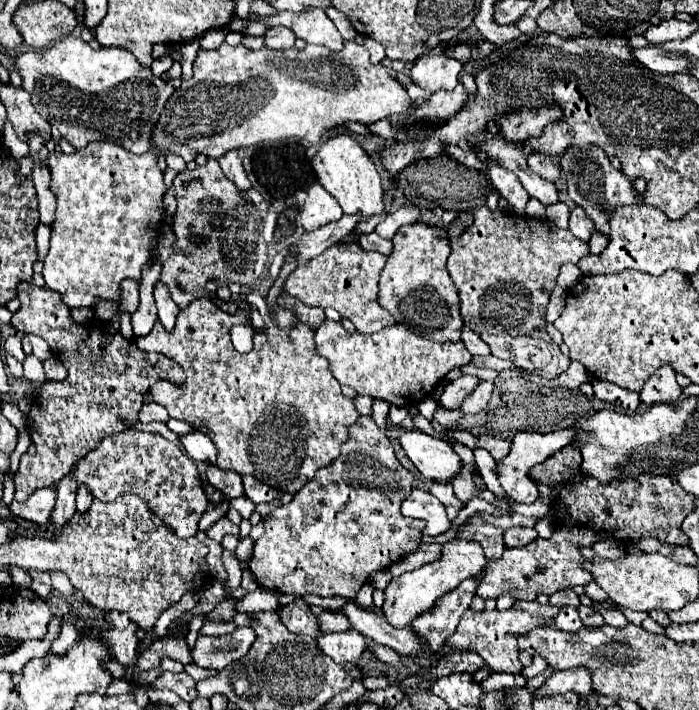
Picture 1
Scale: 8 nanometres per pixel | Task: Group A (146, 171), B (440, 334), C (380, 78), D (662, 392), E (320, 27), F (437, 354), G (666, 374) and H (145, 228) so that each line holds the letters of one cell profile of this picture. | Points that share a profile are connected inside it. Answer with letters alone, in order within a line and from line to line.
A H
B
C
D G
E
F

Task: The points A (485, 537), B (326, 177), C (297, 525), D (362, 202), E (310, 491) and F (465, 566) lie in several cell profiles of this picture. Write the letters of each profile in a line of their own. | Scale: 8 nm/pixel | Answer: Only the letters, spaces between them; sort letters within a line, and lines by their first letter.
A
B D
C E
F

